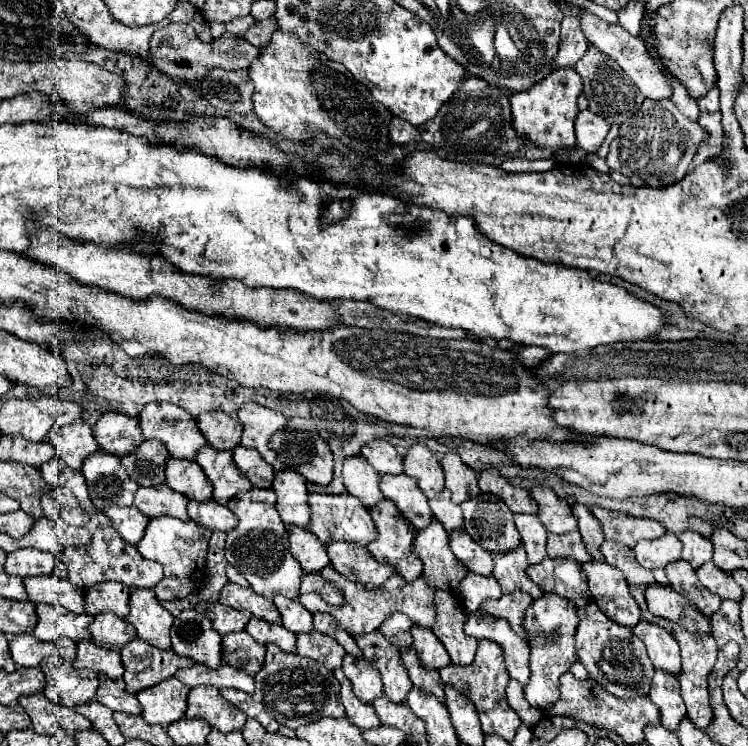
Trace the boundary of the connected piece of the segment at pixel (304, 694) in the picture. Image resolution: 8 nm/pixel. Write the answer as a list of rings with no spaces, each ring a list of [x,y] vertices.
[[[274,643],[266,645],[264,667],[256,673],[256,703],[262,703],[266,711],[274,715],[280,725],[298,729],[300,725],[314,723],[322,717],[344,717],[344,705],[340,703],[340,683],[336,681],[332,669],[296,653],[280,651]]]

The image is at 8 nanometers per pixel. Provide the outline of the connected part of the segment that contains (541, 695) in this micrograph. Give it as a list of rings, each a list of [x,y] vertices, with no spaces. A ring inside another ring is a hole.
[[[544,593],[540,599],[532,601],[532,605],[526,611],[524,627],[530,633],[530,679],[524,689],[526,701],[544,711],[560,699],[560,675],[566,673],[576,661],[576,647],[574,647],[574,635],[580,623],[578,607],[572,605],[572,601],[556,595],[556,593]]]

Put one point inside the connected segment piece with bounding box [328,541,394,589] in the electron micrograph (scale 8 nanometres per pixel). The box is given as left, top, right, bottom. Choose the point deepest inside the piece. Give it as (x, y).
(356, 563)

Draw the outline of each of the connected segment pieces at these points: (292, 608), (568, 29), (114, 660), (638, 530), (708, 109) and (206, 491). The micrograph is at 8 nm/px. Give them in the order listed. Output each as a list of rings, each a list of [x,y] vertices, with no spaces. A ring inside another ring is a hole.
[[[276,597],[274,599],[280,615],[282,615],[282,625],[292,631],[292,633],[310,633],[314,631],[312,627],[312,613],[300,605],[300,601],[294,599],[284,599]]]
[[[564,15],[562,19],[562,33],[560,33],[560,47],[556,57],[552,59],[552,69],[560,69],[560,67],[574,67],[586,53],[588,49],[588,41],[584,39],[578,23],[576,23],[576,15]]]
[[[80,641],[78,643],[78,657],[72,663],[76,669],[92,669],[96,673],[108,675],[110,679],[120,679],[124,673],[122,661],[120,661],[120,653],[106,649],[106,647],[98,647],[92,641]]]
[[[592,505],[590,511],[602,523],[602,531],[604,531],[606,539],[624,543],[628,547],[634,547],[642,539],[652,541],[652,539],[658,539],[668,533],[664,525],[660,525],[658,521],[648,519],[648,517],[632,517],[628,513],[610,511],[610,509],[604,509],[598,505]]]
[[[712,87],[704,97],[698,99],[698,107],[702,113],[712,113],[712,111],[718,111],[718,87]]]
[[[170,457],[166,463],[166,485],[186,495],[190,501],[214,499],[212,485],[208,483],[208,477],[204,475],[204,471],[200,471],[200,465],[196,461]]]

